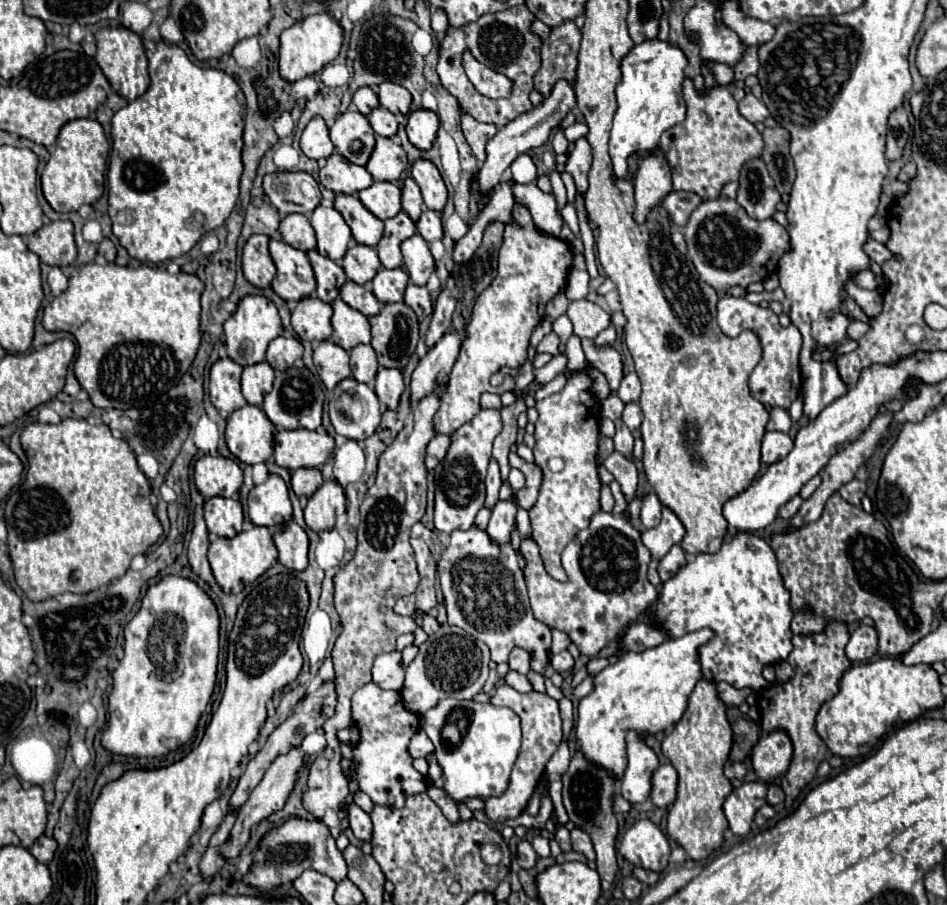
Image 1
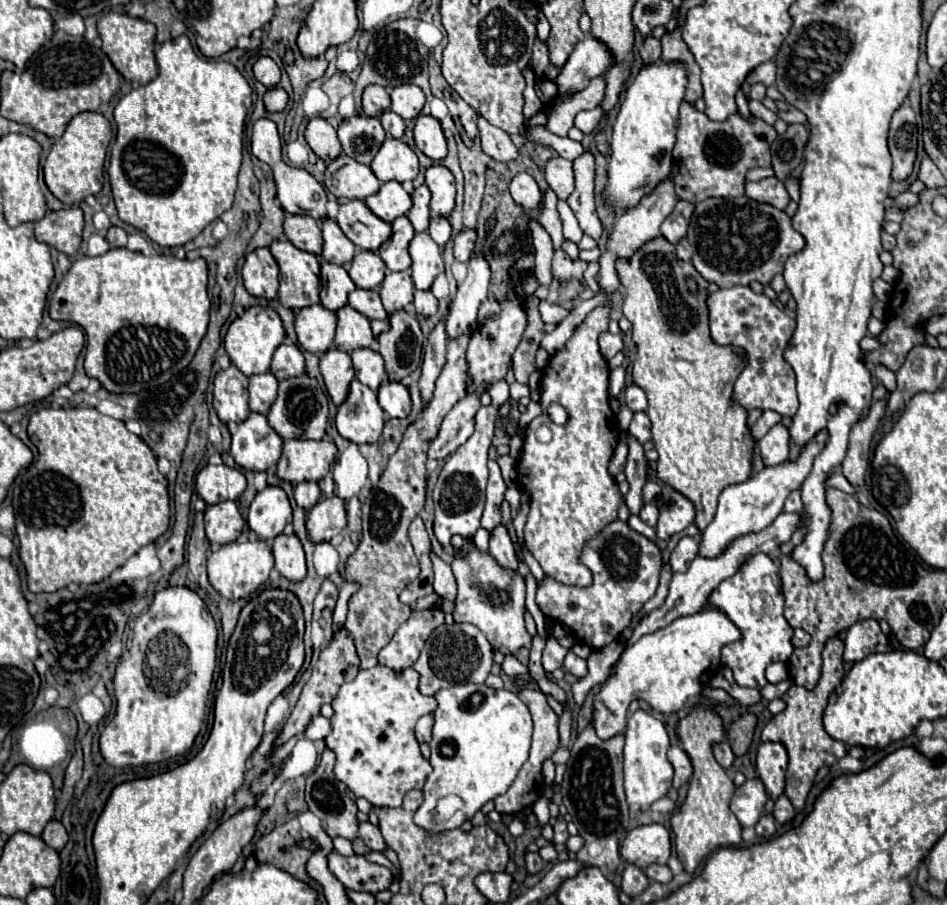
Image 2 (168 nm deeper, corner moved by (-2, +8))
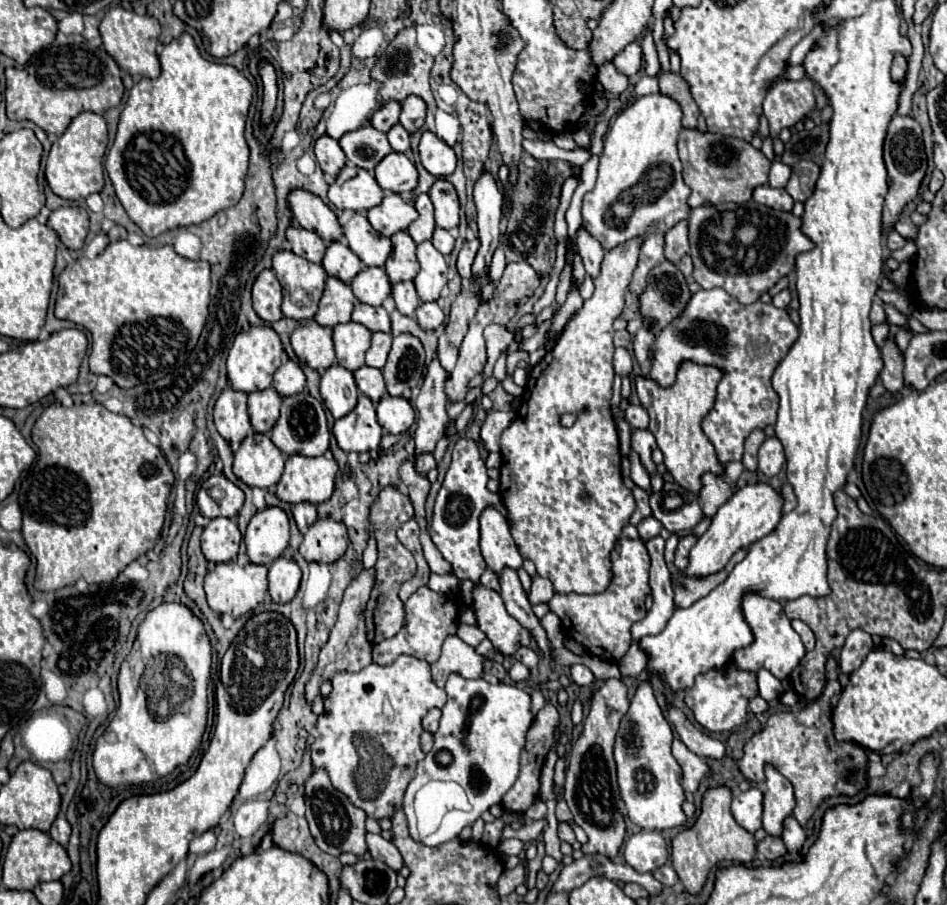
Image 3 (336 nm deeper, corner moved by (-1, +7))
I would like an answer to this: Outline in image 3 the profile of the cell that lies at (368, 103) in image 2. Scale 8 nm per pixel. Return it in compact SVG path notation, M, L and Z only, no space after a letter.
M390 101L372 115L370 123L372 123L374 129L378 129L382 133L388 133L398 123L398 115L400 115L400 103Z

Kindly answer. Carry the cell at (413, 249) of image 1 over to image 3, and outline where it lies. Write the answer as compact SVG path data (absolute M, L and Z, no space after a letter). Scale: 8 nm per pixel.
M424 241L418 245L418 261L420 273L414 279L416 291L422 301L438 301L440 291L448 283L448 265L444 255L430 241Z

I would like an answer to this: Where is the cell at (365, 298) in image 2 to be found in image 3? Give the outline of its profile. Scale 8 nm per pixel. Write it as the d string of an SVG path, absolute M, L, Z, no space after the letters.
M358 303L358 305L354 307L352 321L364 325L364 327L370 329L372 333L374 333L374 331L390 333L390 317L388 317L388 313L384 311L384 307L370 307L370 305Z

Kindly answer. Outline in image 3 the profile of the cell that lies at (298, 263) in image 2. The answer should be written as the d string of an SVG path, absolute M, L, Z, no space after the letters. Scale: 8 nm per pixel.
M278 251L272 261L274 273L282 285L284 317L304 321L312 319L324 291L326 271L322 265L306 261L292 251Z

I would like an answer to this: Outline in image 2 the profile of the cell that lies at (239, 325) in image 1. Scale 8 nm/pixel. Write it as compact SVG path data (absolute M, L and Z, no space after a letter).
M251 306L243 312L241 318L235 318L225 334L225 350L231 358L231 362L245 374L263 374L269 370L271 356L275 348L283 342L285 330L281 316L271 306Z

